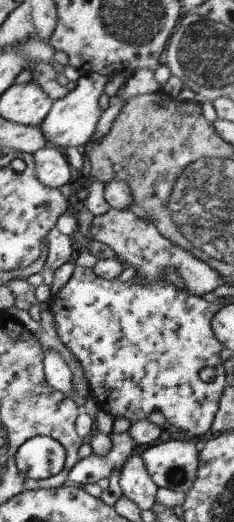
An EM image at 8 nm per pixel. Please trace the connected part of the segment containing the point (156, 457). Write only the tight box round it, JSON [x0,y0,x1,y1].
[141,441,200,494]

